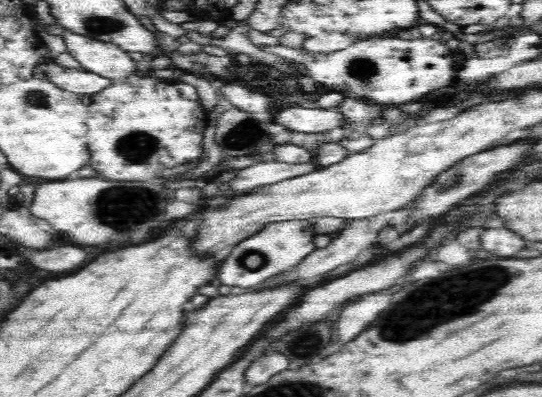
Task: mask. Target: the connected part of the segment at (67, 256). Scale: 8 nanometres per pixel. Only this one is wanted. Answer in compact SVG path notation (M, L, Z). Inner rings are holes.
M60 246L54 249L35 249L27 252L27 260L43 270L49 272L69 272L79 270L87 262L87 252L79 246Z

